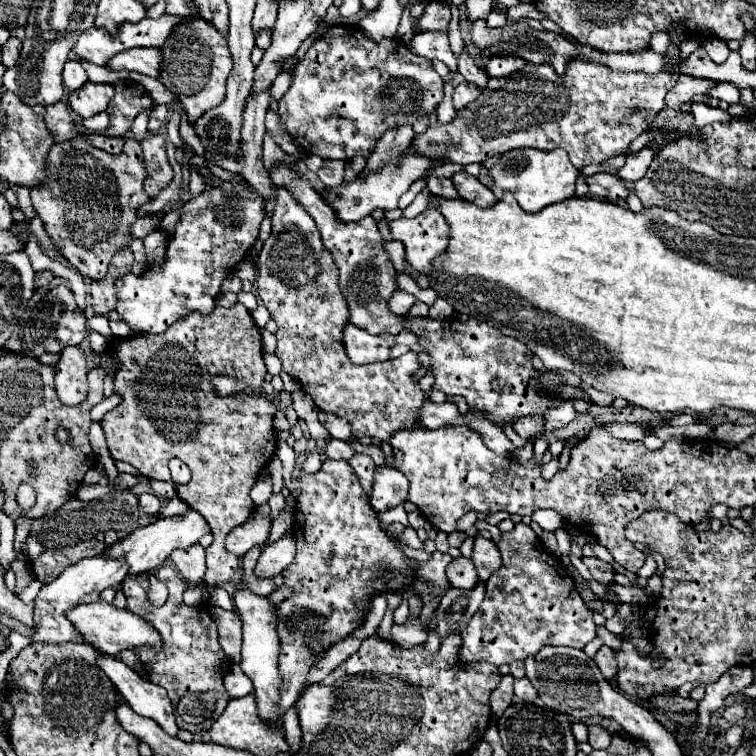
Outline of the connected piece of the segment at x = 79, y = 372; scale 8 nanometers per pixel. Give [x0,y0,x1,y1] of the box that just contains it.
[55,346,89,406]

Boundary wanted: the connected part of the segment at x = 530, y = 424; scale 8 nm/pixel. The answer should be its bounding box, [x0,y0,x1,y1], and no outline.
[513,418,543,438]

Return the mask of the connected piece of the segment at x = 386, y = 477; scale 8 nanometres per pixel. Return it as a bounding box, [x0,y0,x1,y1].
[369,466,409,512]

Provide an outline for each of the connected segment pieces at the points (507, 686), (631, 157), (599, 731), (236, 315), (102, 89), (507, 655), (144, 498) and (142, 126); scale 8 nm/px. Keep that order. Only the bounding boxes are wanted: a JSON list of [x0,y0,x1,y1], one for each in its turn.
[[491,674,515,718],[619,142,661,182],[587,724,611,750],[101,302,277,592],[69,82,113,118],[459,522,597,666],[139,494,161,514],[131,110,149,138]]

